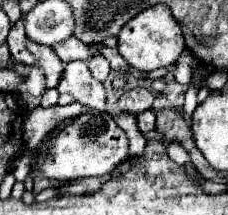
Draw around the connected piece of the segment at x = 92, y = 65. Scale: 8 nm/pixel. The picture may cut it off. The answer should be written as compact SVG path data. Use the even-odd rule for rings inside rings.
M95 55L91 61L89 61L89 71L95 79L99 81L107 81L109 73L111 73L111 67L109 67L109 61L103 57L103 55Z

